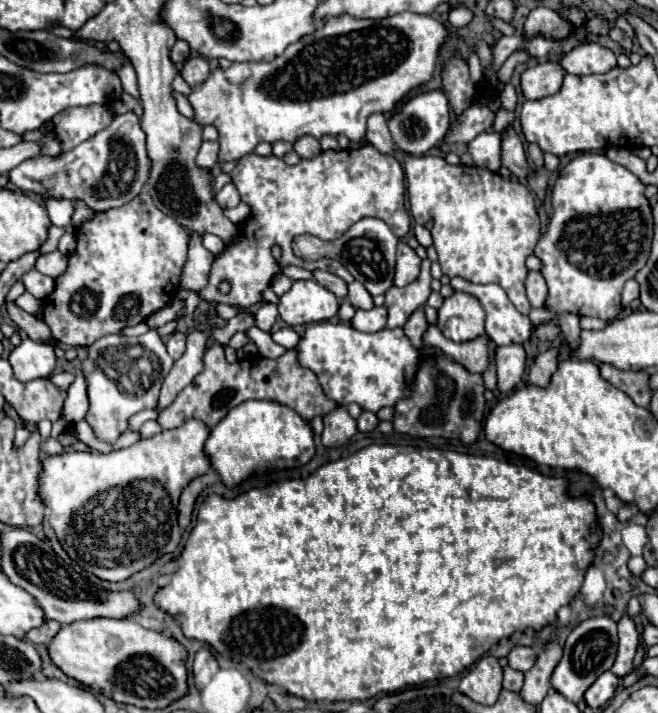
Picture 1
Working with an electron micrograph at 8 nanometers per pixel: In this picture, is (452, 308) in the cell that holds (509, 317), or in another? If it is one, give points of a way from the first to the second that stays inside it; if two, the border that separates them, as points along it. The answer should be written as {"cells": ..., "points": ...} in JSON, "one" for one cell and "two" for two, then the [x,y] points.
{"cells":"two","points":[[455,291],[466,292],[466,294],[471,294],[478,299],[486,313],[485,333]]}

